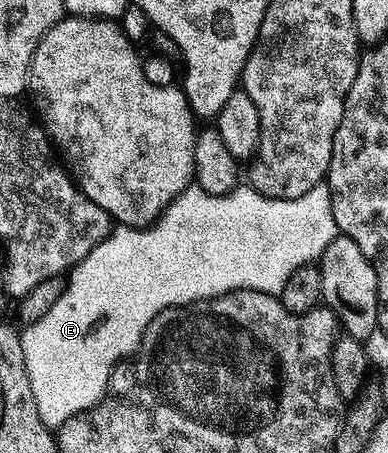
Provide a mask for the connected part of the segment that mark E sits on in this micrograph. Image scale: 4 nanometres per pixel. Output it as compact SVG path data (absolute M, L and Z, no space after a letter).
M325 181L316 183L308 192L304 192L304 196L292 200L269 198L249 184L239 184L235 186L231 194L224 196L212 196L208 192L204 192L204 188L191 184L186 187L184 192L180 192L180 196L176 196L176 200L172 200L172 204L166 206L166 210L157 221L150 223L149 226L139 228L115 225L110 233L96 244L96 248L92 248L88 252L88 256L84 256L84 260L77 262L74 269L69 271L66 287L60 300L56 300L56 304L52 304L52 308L48 308L48 312L44 312L44 316L40 316L40 320L36 320L36 324L22 330L24 360L28 364L28 380L32 383L32 393L36 395L36 412L40 412L40 420L44 420L46 426L59 428L65 425L70 418L76 418L83 412L94 409L107 393L110 385L110 373L113 372L114 367L119 362L137 355L148 324L152 324L152 320L162 310L170 310L174 306L193 306L195 302L218 298L221 294L232 293L233 290L259 290L265 294L281 295L284 284L288 284L288 276L292 276L292 272L296 268L317 263L322 257L324 248L328 248L330 241L338 235L338 225L332 216L330 188Z

